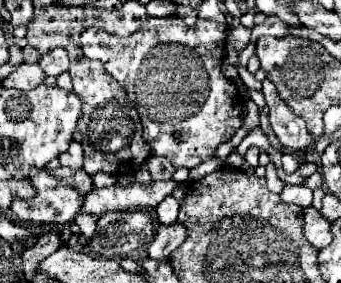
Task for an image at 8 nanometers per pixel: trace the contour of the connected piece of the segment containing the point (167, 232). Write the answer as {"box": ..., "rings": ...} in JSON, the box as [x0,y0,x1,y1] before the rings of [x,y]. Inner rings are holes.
{"box":[148,222,188,260],"rings":[[[172,222],[172,224],[162,224],[156,230],[156,238],[148,248],[148,254],[152,258],[164,258],[168,260],[170,254],[188,238],[188,230],[184,224],[180,222]]]}

